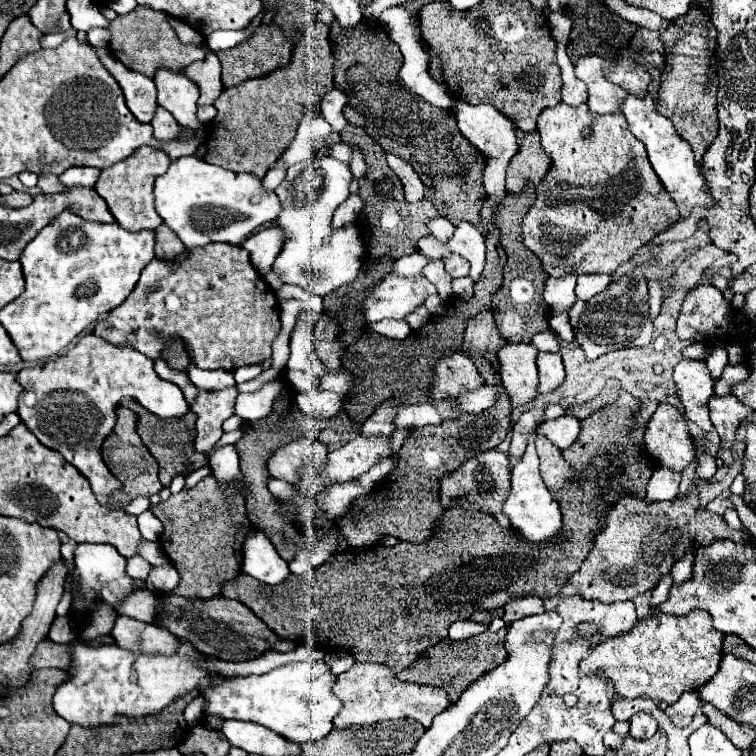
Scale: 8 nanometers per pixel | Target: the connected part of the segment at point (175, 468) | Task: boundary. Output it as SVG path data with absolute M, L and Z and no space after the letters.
M124 399L124 403L120 403L122 407L128 407L132 411L136 411L138 415L138 431L140 437L144 439L146 447L152 451L154 459L160 465L160 481L164 487L170 487L172 479L176 475L190 475L192 471L200 469L200 467L208 467L208 455L206 453L198 453L194 449L194 439L196 439L196 415L192 411L188 411L182 417L176 419L162 419L154 413L150 413L148 409L144 409L136 399Z

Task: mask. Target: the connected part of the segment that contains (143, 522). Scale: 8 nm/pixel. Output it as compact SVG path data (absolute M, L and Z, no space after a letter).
M145 511L138 515L137 523L142 537L146 540L158 540L162 534L163 525L152 511Z

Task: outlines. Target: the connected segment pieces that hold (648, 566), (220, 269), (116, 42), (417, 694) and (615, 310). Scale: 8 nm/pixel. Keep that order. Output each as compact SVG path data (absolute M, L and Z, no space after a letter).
M690 487L690 495L676 497L672 501L654 501L652 505L646 499L640 499L628 491L618 493L618 501L604 513L606 529L596 533L594 547L588 553L584 565L570 577L570 585L578 589L578 595L582 599L598 599L602 603L614 603L614 601L628 601L636 595L650 591L658 585L662 575L668 575L678 559L682 559L690 549L696 551L698 547L712 545L716 539L732 539L734 543L746 543L742 531L734 531L726 525L726 521L720 515L710 513L700 505L698 499L698 487Z
M210 243L208 247L190 249L188 259L184 263L168 263L160 259L152 259L148 267L142 271L142 277L136 289L118 305L108 317L100 319L94 327L94 335L108 339L110 343L132 343L140 353L150 359L160 357L162 353L162 337L180 337L190 343L192 359L200 369L224 369L234 371L244 365L264 365L272 357L272 343L282 329L278 301L274 291L266 281L262 281L260 273L250 261L250 253L242 247L234 247L228 243Z
M136 7L132 13L122 15L120 19L112 21L108 31L112 33L110 39L110 51L116 59L120 59L130 71L138 71L150 79L154 79L152 75L156 75L158 69L168 69L168 71L180 71L184 67L188 67L194 61L204 59L204 51L200 51L198 47L188 47L182 45L176 39L176 33L172 31L172 27L168 27L166 15L164 13L156 13L148 7Z
M354 663L346 673L338 675L334 693L344 701L340 715L334 719L334 725L340 729L350 725L374 725L388 719L414 719L424 727L430 727L432 719L450 705L450 699L442 689L400 681L382 663Z
M642 266L634 267L626 275L614 279L606 291L598 293L588 301L576 301L570 309L570 323L574 327L574 335L578 345L584 349L586 359L594 361L600 355L626 349L626 347L642 347L652 339L652 317L648 313L648 284Z

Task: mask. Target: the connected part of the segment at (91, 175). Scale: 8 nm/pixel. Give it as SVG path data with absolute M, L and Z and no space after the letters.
M72 167L68 171L64 171L64 175L60 175L62 185L66 187L88 187L94 189L96 187L96 179L100 177L100 171L94 167Z

